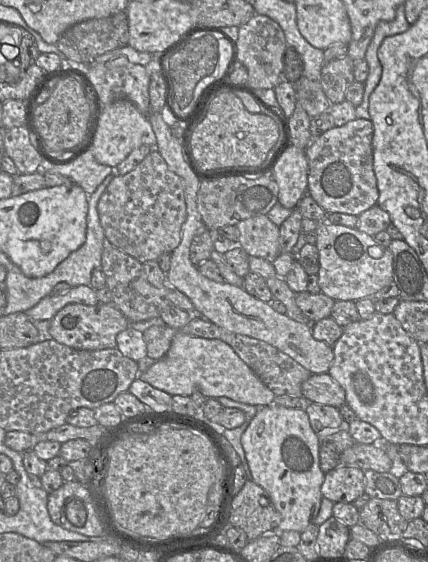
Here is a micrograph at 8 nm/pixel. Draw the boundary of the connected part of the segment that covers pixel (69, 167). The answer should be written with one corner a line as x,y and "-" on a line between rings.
91,149
66,165
54,165
42,160
36,172
43,175
46,172
62,174
81,186
87,194
92,194
103,180
113,172
113,168
97,162

